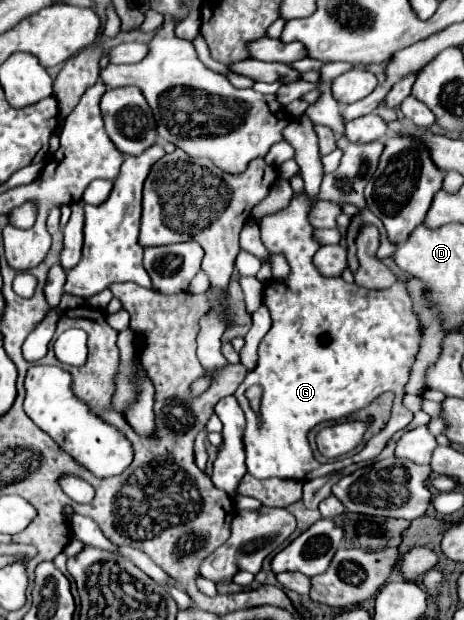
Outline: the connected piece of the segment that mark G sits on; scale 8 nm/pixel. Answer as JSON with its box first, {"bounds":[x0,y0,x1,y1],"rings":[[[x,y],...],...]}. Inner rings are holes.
{"bounds":[234,139,422,481],"rings":[[[340,139],[340,147],[344,149],[342,165],[324,175],[320,195],[310,197],[306,193],[294,193],[288,207],[264,217],[258,223],[264,247],[270,253],[286,255],[290,275],[284,281],[270,279],[264,287],[262,303],[270,311],[272,329],[260,343],[258,367],[246,375],[234,393],[242,411],[246,413],[246,467],[256,479],[278,477],[310,481],[332,471],[342,471],[350,463],[374,459],[392,439],[392,435],[404,429],[414,417],[404,407],[402,399],[406,395],[406,383],[420,349],[422,327],[412,309],[406,283],[396,281],[388,289],[372,291],[342,279],[326,279],[312,263],[320,243],[316,241],[314,227],[308,221],[310,209],[318,201],[330,201],[340,207],[346,203],[364,207],[366,179],[372,177],[384,143],[372,141],[360,145]],[[250,385],[262,385],[264,389],[260,417],[256,417],[248,399],[244,397],[244,391]],[[384,391],[396,393],[388,427],[380,435],[372,437],[354,457],[338,463],[318,463],[308,443],[308,431],[318,423],[340,421],[354,411],[368,407]]]}

